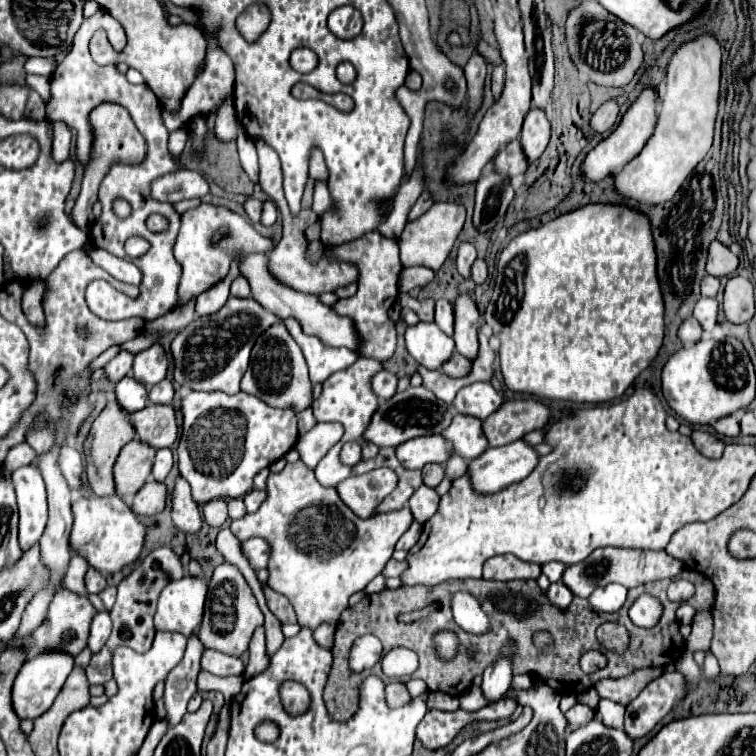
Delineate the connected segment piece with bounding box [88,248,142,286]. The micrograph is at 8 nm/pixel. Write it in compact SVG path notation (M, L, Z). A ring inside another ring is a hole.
M92 248L88 254L90 254L90 258L92 258L96 264L100 264L106 272L110 272L116 280L126 282L126 284L134 284L134 286L140 284L142 274L140 274L140 270L138 270L132 262L122 260L122 258L116 258L116 256L112 256L110 252L100 250L100 248Z

